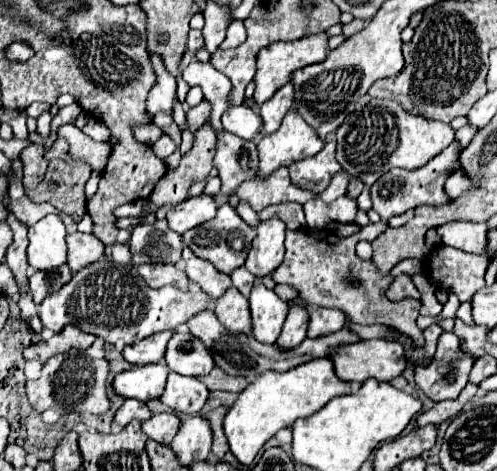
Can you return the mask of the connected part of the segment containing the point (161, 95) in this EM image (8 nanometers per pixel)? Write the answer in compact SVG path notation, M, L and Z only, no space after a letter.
M150 54L150 60L154 64L158 82L148 94L148 100L146 100L148 112L152 115L155 115L155 112L172 114L174 102L178 100L176 98L176 78L170 72L166 72L166 66L162 64L162 58L158 54Z

